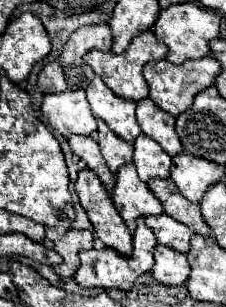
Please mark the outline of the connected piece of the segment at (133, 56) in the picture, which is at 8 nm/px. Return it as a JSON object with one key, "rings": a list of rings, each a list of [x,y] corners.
{"rings":[[[147,31],[147,33],[137,35],[121,55],[111,53],[111,51],[109,51],[109,53],[89,51],[89,53],[85,55],[85,61],[91,65],[91,69],[95,71],[95,75],[99,75],[99,77],[105,81],[105,85],[107,85],[115,95],[119,95],[119,97],[123,97],[123,99],[131,99],[131,101],[137,103],[137,101],[147,99],[147,93],[149,93],[149,87],[147,87],[145,79],[143,79],[143,75],[141,75],[143,65],[149,63],[149,61],[161,61],[161,59],[165,59],[165,53],[167,53],[167,47],[165,47],[163,43],[159,43],[151,31]]]}

